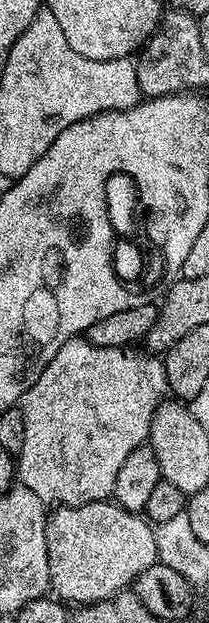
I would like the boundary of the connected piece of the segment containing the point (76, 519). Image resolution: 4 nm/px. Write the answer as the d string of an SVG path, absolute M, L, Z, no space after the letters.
M113 500L93 501L87 505L63 505L55 508L46 518L44 539L48 549L47 563L53 596L74 607L95 605L117 597L127 587L133 586L140 571L148 571L158 561L160 542L154 538L155 530L145 516L129 513Z

